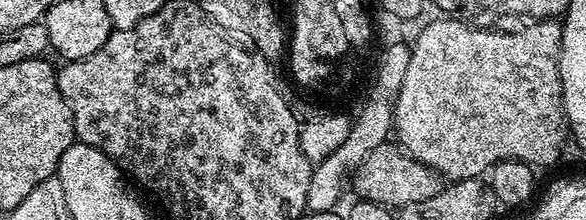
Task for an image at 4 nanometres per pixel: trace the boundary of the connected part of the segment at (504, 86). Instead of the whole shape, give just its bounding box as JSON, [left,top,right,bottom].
[394,19,568,182]

